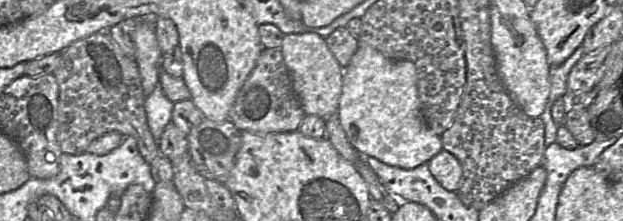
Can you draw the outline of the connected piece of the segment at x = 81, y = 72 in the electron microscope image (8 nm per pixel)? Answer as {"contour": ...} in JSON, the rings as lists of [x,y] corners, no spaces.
{"contour":[[[109,30],[82,38],[61,51],[53,74],[59,87],[56,138],[63,153],[84,153],[94,139],[110,131],[133,136],[148,164],[161,153],[147,122],[138,65],[123,53]]]}

